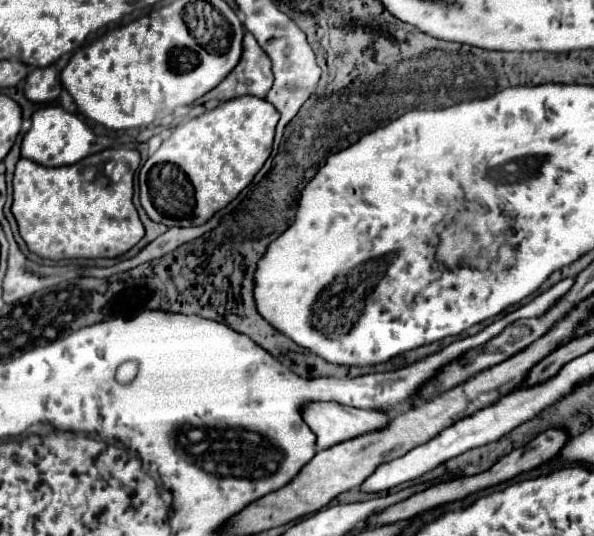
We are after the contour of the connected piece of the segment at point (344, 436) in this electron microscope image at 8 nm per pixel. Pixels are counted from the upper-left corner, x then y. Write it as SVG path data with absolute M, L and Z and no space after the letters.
M313 401L303 405L301 415L311 431L315 431L319 449L327 449L335 443L353 439L355 435L375 431L375 427L385 427L389 421L389 417L381 411L365 411L327 401Z

